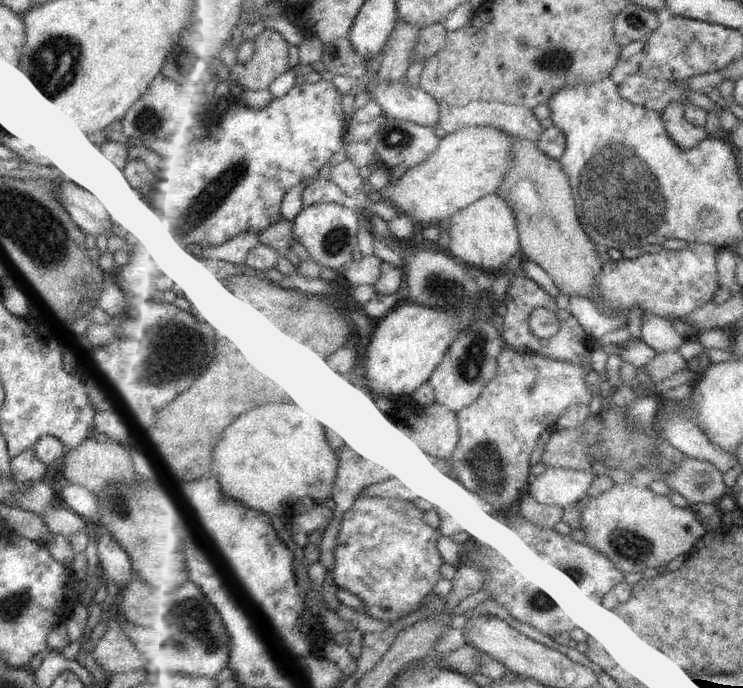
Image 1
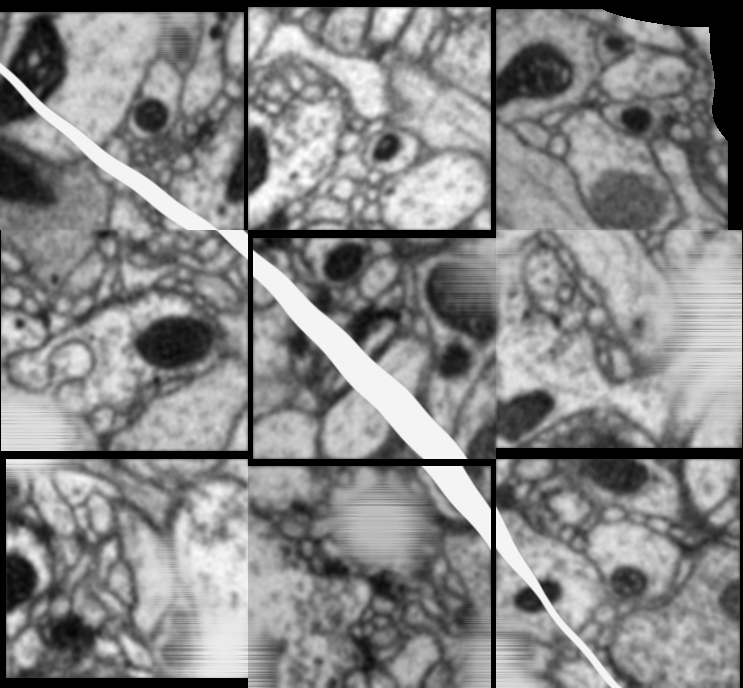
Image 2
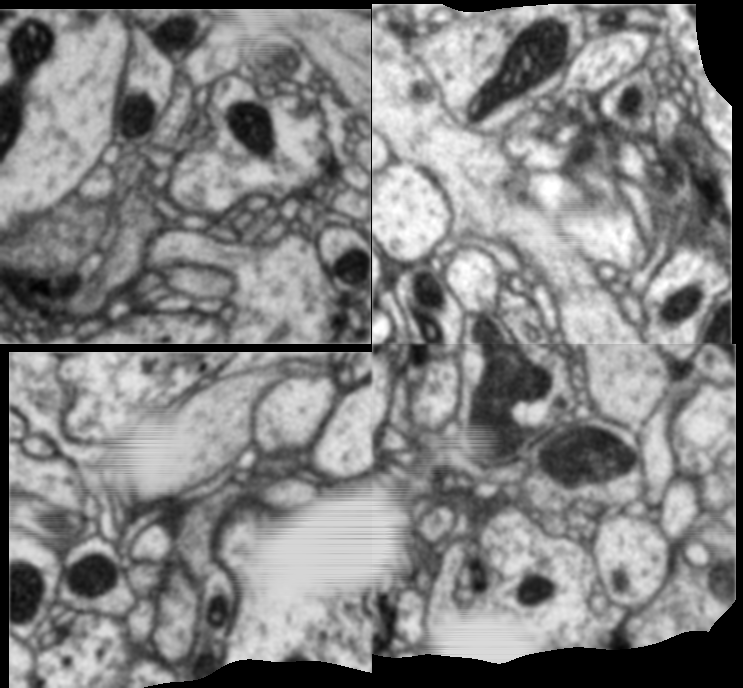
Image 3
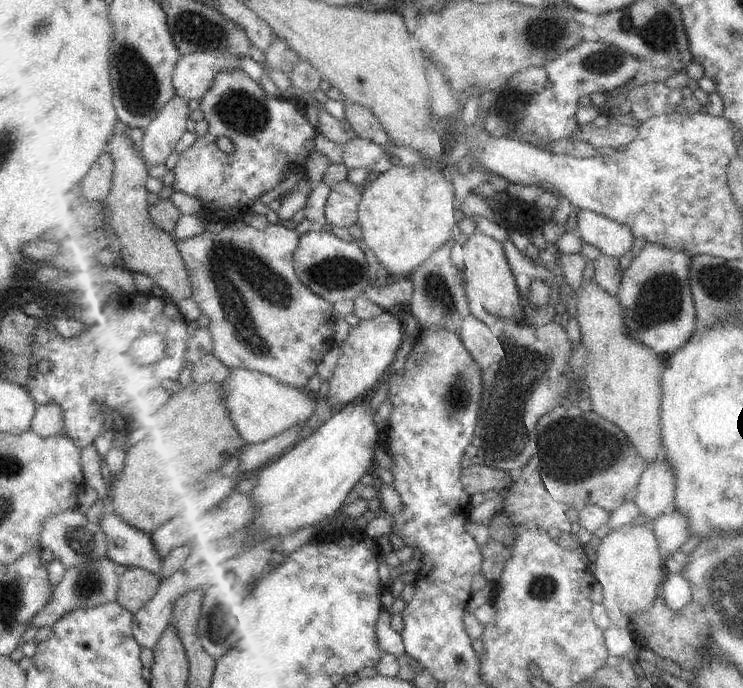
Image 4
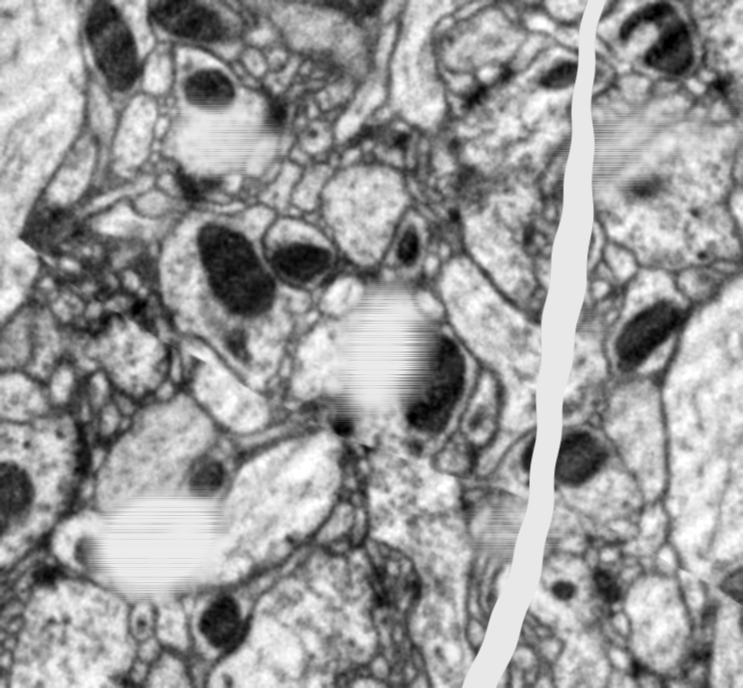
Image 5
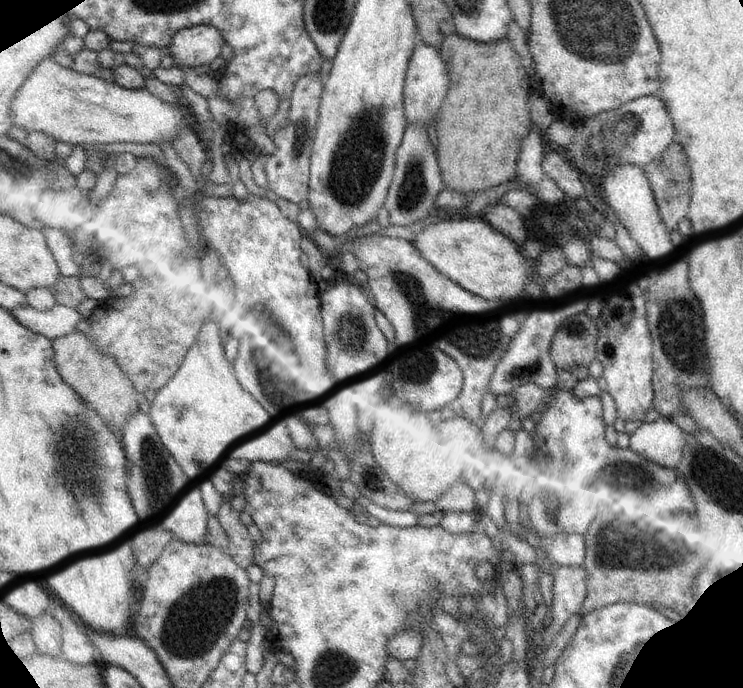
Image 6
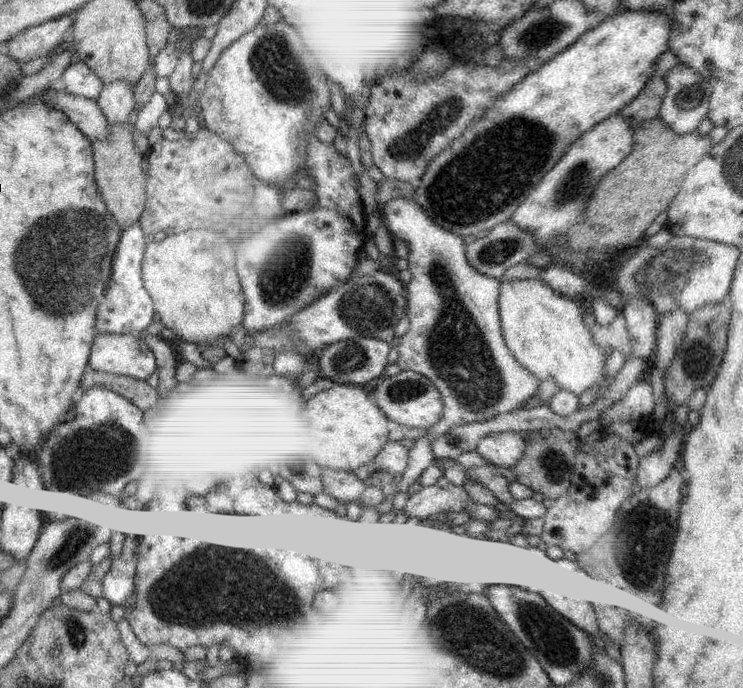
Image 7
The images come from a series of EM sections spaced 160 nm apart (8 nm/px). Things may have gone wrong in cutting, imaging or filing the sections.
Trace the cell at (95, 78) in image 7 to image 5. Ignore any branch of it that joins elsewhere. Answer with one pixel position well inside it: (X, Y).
(691, 583)

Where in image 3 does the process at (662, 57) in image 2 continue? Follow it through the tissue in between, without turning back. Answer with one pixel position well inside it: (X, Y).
(598, 62)

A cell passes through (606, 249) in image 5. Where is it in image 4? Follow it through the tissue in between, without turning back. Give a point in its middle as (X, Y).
(613, 239)

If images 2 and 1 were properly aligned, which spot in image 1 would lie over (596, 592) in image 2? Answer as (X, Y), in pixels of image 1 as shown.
(598, 577)

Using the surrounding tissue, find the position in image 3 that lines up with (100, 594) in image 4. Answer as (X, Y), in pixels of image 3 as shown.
(105, 583)

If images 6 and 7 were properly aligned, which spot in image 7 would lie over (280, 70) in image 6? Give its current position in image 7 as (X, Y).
(448, 62)

